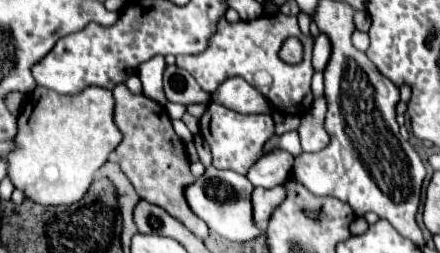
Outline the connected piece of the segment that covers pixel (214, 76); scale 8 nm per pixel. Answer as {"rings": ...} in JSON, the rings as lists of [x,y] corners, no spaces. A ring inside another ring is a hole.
{"rings":[[[222,16],[222,22],[218,22],[218,30],[214,38],[210,38],[210,46],[206,46],[204,54],[190,54],[190,56],[176,56],[176,64],[184,70],[188,70],[202,90],[214,92],[224,80],[232,76],[242,76],[248,84],[252,84],[256,90],[260,90],[274,110],[294,116],[304,116],[312,106],[312,92],[310,92],[310,80],[312,80],[312,48],[314,38],[304,36],[298,28],[296,16],[260,16],[256,20],[240,20],[240,22],[228,22]],[[288,36],[296,36],[304,42],[304,60],[296,66],[284,64],[278,58],[278,50],[282,42]]]}

